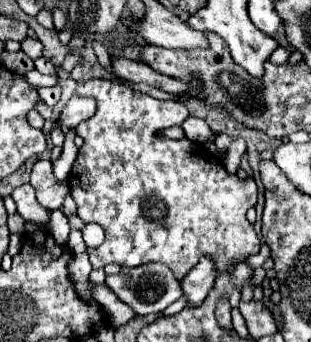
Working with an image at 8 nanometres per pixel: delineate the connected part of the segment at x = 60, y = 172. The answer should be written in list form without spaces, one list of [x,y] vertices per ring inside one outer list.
[[[71,129],[71,131],[65,135],[61,156],[53,163],[53,173],[59,181],[68,179],[73,163],[77,157],[78,148],[74,143],[74,139],[75,131]]]

